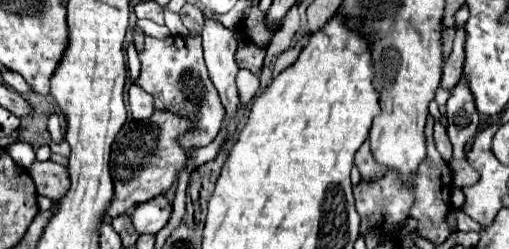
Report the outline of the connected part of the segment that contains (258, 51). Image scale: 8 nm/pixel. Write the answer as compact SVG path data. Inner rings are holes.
M254 43L238 45L236 63L240 63L240 65L246 67L246 69L250 69L252 73L258 73L258 71L262 69L264 55L266 55L266 49L264 49L264 47L256 47Z

